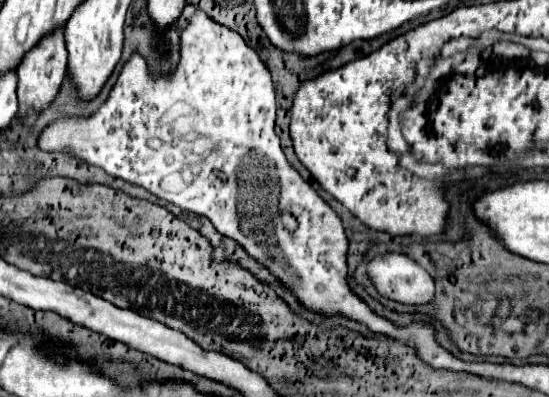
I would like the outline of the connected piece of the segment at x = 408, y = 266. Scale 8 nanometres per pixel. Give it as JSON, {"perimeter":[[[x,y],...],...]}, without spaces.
{"perimeter":[[[388,253],[376,257],[368,265],[368,275],[374,287],[388,299],[406,305],[422,305],[430,303],[434,297],[432,277],[408,255]]]}

